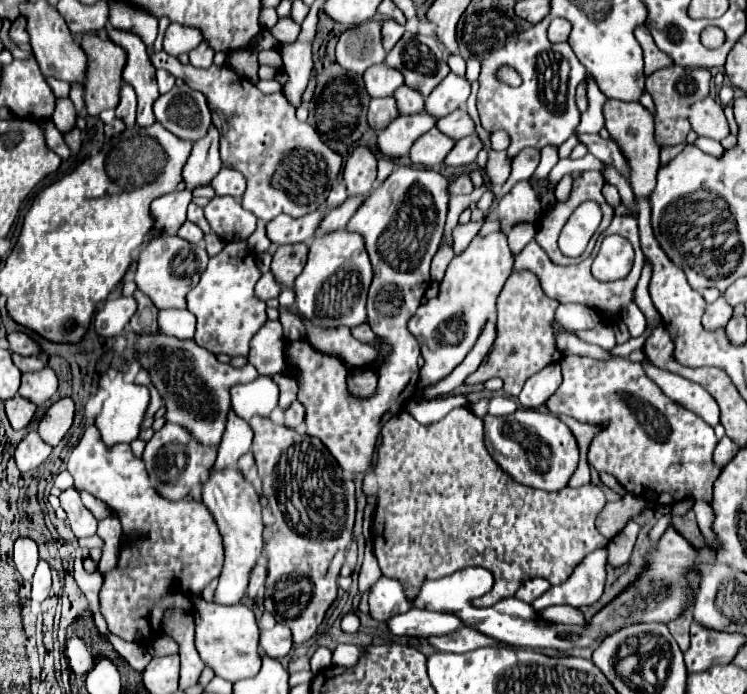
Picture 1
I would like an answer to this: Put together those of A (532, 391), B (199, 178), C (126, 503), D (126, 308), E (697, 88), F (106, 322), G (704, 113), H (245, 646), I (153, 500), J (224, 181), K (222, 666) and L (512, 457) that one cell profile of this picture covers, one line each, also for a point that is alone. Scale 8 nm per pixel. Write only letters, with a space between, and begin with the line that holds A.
A
B
C I
D F
E
G
H K
J
L

